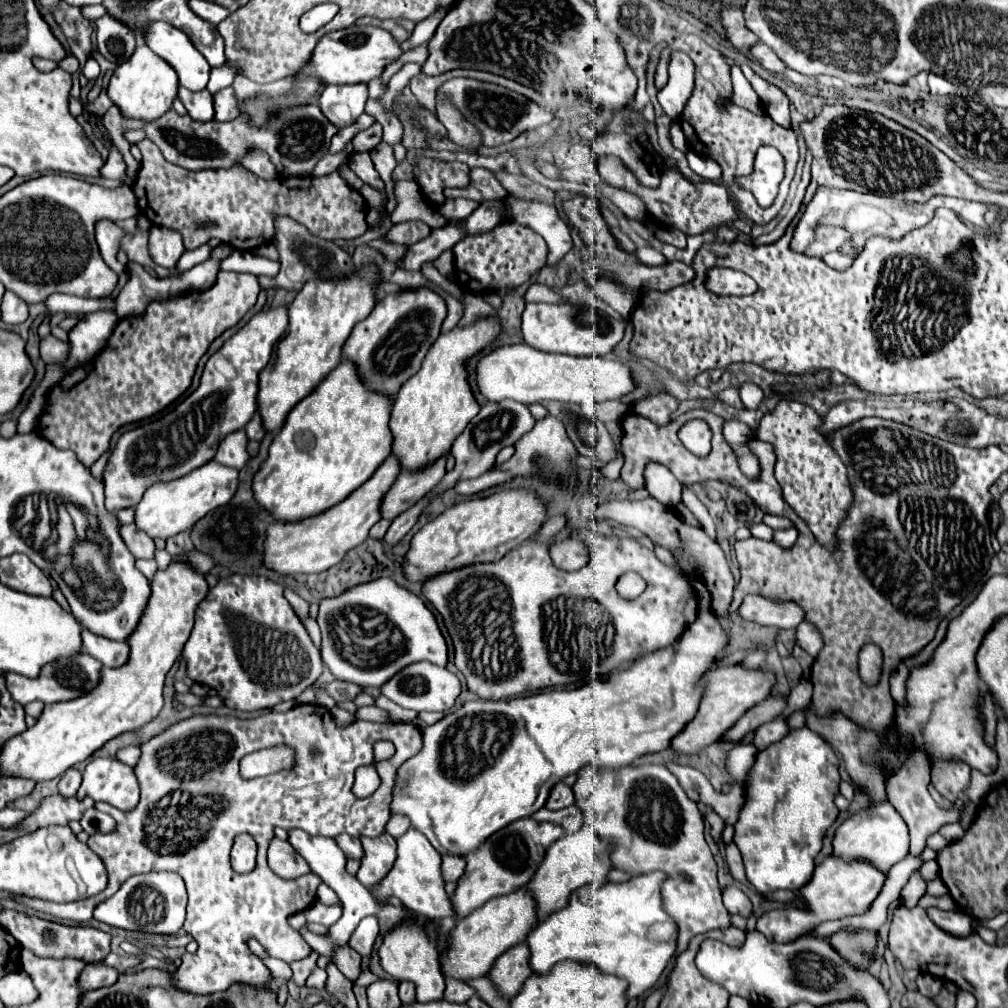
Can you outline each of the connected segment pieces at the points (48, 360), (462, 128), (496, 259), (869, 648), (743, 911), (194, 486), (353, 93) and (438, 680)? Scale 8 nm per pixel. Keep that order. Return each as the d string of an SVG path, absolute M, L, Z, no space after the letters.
M48 335L40 341L40 357L46 365L64 365L70 357L70 343Z
M448 101L436 103L436 115L438 115L438 121L446 127L448 139L454 145L458 145L470 153L478 153L478 149L482 147L480 131L476 127L472 127L470 121L464 121L464 117L460 117L460 113L456 113L456 109L452 109L452 105L448 105Z
M516 221L500 223L492 231L466 237L454 245L456 261L456 283L462 291L468 293L486 293L486 291L506 291L528 281L538 269L546 265L546 243L526 225Z
M866 645L860 651L860 677L862 681L866 681L868 685L874 685L878 681L880 675L880 667L882 667L882 653L876 645Z
M728 885L722 895L724 895L724 907L730 913L740 913L742 917L748 917L752 913L752 903L742 889L738 889L734 885Z
M210 461L200 469L176 479L158 481L144 493L144 499L134 507L134 523L138 531L144 531L150 539L170 539L182 531L188 531L208 511L226 505L238 487L238 471Z
M356 83L356 85L328 85L320 99L320 111L332 125L346 127L352 125L364 111L364 103L368 99L366 83Z
M420 661L414 665L408 665L400 673L396 673L384 687L382 695L398 703L400 707L414 709L414 711L448 711L452 709L456 697L460 695L460 679L450 673L446 667L436 667L428 661Z

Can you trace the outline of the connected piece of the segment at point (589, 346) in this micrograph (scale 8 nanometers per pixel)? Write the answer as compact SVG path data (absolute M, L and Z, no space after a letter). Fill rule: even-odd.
M528 303L522 313L522 335L540 351L564 355L608 355L624 335L624 323L590 305L572 303ZM598 327L598 329L594 329Z

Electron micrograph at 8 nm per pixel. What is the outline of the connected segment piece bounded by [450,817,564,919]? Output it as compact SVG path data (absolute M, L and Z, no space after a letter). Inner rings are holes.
M532 817L518 819L504 829L496 831L492 837L484 841L480 849L470 853L466 857L466 871L458 879L454 893L450 895L452 909L456 913L456 919L470 915L480 905L488 903L494 897L514 893L514 889L520 889L536 871L540 861L544 859L544 853L552 841L564 835L564 829L554 823L538 823Z

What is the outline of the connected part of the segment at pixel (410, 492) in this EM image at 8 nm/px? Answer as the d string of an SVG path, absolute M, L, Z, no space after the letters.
M442 457L428 469L422 469L420 473L402 471L392 483L392 487L388 489L388 493L384 495L380 503L380 515L392 521L396 515L412 507L420 497L424 497L442 479L442 475L446 473L444 463L446 459Z

